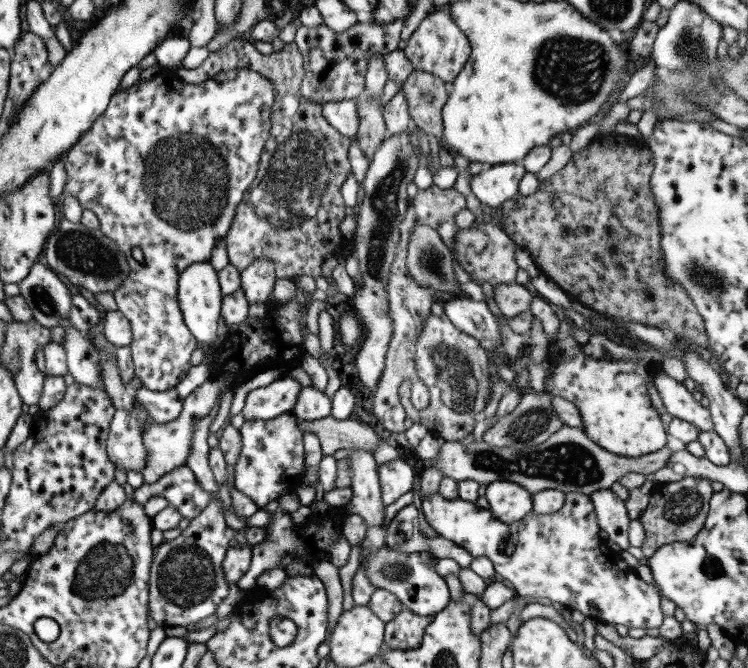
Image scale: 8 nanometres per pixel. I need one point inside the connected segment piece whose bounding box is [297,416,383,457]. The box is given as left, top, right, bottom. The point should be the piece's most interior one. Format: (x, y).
(332, 434)

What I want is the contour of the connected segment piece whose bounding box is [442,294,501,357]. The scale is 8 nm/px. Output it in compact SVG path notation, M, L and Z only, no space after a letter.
M459 294L455 298L443 298L442 309L451 324L474 338L481 349L495 357L495 347L501 345L500 334L496 319L485 305L485 300L475 301L465 294Z

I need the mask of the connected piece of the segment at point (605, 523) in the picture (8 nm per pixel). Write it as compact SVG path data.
M610 489L597 490L590 493L589 501L593 503L593 512L598 527L603 530L608 540L618 544L620 551L625 550L628 544L628 522L624 501L619 500Z

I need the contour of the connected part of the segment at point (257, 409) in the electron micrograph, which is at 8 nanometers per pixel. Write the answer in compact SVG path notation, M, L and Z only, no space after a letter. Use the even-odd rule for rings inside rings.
M287 374L245 396L241 414L245 421L270 420L289 413L295 405L301 386Z

